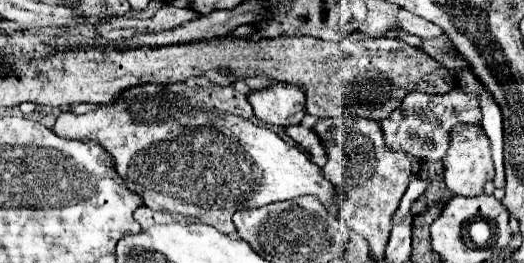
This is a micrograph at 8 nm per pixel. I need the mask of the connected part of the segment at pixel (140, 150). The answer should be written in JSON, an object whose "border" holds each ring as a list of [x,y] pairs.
{"border":[[[140,85],[122,91],[112,103],[86,115],[62,113],[54,125],[54,133],[66,139],[92,141],[104,147],[124,179],[126,187],[144,199],[152,211],[168,211],[186,215],[188,223],[206,223],[222,233],[234,233],[232,215],[244,207],[262,207],[276,201],[290,201],[302,195],[314,195],[326,207],[338,211],[344,195],[322,175],[322,169],[296,145],[282,141],[272,129],[252,125],[236,115],[214,117],[206,111],[192,109],[184,95],[168,93],[162,85]]]}

